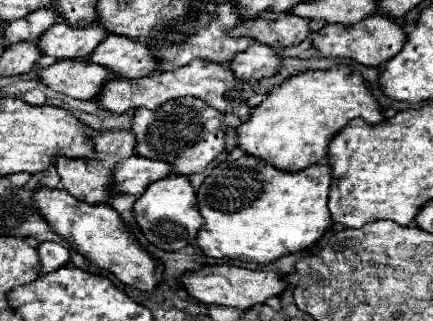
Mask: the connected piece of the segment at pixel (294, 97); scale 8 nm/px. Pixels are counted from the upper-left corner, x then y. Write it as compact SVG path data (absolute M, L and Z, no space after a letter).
M349 65L305 71L283 81L263 103L257 105L251 117L237 129L239 149L267 159L283 171L301 171L309 165L325 163L335 133L355 117L361 117L367 123L379 123L385 119L381 105L365 85L361 73L353 71Z

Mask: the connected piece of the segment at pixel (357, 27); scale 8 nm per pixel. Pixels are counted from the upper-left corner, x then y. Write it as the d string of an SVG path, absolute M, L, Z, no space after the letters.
M373 13L353 25L325 25L321 31L313 33L311 39L315 49L323 57L349 57L361 65L381 67L385 59L393 59L393 55L397 55L397 51L401 51L401 47L405 45L405 29L395 19L389 19L381 13Z

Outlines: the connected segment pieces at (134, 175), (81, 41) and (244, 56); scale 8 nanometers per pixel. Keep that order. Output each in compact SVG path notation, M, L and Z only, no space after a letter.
M133 155L117 163L117 167L113 169L113 189L117 193L129 193L139 197L153 181L159 181L169 173L171 173L169 163Z
M63 21L55 23L39 39L39 47L45 55L55 59L83 59L105 39L105 27L69 27Z
M255 41L245 51L235 55L235 59L229 61L229 65L233 73L241 79L261 79L273 77L283 67L283 57L279 55L279 49L265 47Z

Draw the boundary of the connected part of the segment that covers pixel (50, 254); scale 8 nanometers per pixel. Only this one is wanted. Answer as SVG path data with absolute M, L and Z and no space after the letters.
M45 241L39 245L39 257L41 257L41 273L51 273L69 263L69 249L63 247L61 243Z

